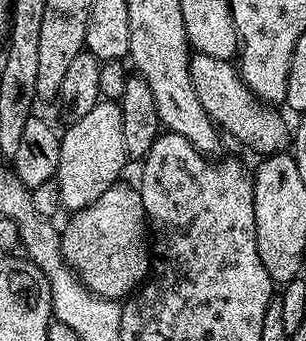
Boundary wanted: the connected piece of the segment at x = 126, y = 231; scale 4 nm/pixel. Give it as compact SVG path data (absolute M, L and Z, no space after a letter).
M125 181L116 182L104 189L104 193L100 193L100 197L92 201L92 205L88 205L82 211L73 212L69 218L66 228L63 226L60 231L62 256L78 276L78 281L100 299L122 301L133 295L146 282L152 262L152 251L148 246L148 220L144 201L137 186L129 187Z

